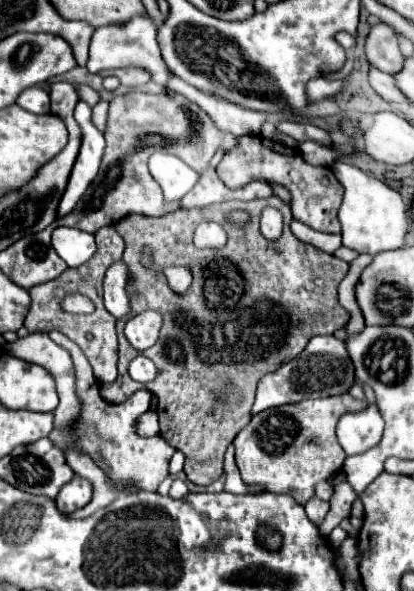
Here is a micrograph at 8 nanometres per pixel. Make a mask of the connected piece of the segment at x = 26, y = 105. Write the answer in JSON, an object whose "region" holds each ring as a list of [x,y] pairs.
{"region":[[[38,85],[22,91],[16,103],[18,103],[22,109],[26,109],[26,111],[30,111],[30,113],[36,113],[36,115],[46,115],[46,113],[50,113],[50,97],[48,97],[48,93],[46,93],[42,87],[38,87]]]}

